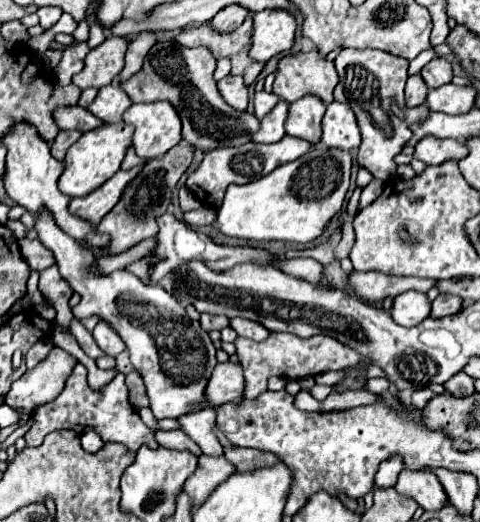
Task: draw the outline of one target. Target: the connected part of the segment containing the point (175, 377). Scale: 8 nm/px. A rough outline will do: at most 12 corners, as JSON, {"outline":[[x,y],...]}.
{"outline":[[36,215],[38,239],[126,343],[154,417],[204,403],[216,349],[160,285],[82,273],[94,253]]}

